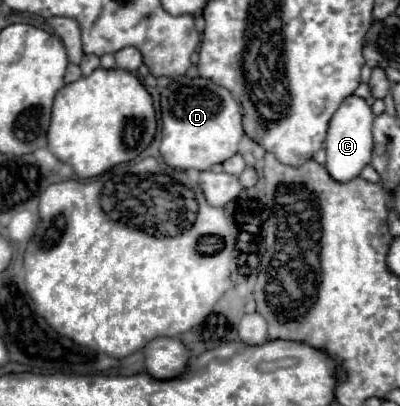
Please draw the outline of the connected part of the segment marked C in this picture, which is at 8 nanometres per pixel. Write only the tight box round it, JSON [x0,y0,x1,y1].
[326,94,374,182]

